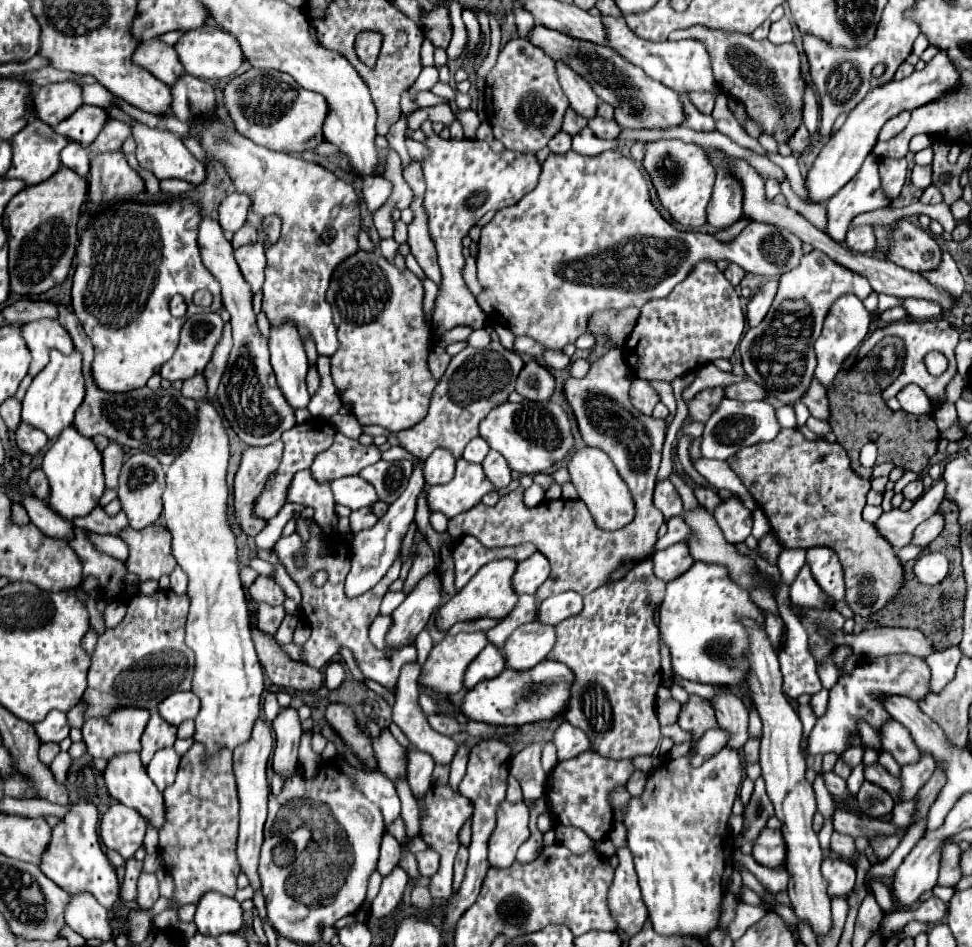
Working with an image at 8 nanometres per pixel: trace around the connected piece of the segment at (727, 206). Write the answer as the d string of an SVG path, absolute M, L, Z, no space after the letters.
M718 171L712 199L708 203L708 225L710 227L730 227L742 217L742 187L734 183L726 175L726 171Z

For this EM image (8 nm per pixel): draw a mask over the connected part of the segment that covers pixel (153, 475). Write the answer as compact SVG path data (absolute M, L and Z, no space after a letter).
M134 453L130 459L122 465L120 471L120 485L118 485L118 499L122 503L122 511L128 517L128 525L136 531L154 525L158 517L162 515L162 493L166 489L166 473L158 459L150 457L148 453Z

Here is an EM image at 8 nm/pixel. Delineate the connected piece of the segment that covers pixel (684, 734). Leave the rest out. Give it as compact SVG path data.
M678 723L668 725L668 727L662 727L662 737L670 737L676 745L678 745L678 743L686 743L686 741L692 741L692 739L694 739L692 731L682 729Z

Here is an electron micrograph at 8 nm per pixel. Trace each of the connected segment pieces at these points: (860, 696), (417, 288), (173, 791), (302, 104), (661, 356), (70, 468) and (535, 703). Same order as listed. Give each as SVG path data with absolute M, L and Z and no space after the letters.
M886 655L882 659L864 659L854 673L840 677L838 683L834 685L834 689L830 691L830 703L828 703L828 711L824 717L820 717L808 737L808 745L806 745L806 757L812 755L824 755L828 751L834 753L842 753L848 747L848 737L852 733L858 733L858 729L854 729L854 719L864 717L866 721L872 723L872 727L878 729L878 723L884 723L890 715L884 711L884 707L880 705L880 699L888 693L888 695L904 695L910 699L922 699L928 691L930 679L930 671L926 667L926 663L918 657L912 655Z
M358 251L358 255L352 255L350 259L346 259L346 263L342 263L342 267L338 267L338 271L334 271L334 281L330 281L330 291L328 291L328 303L332 307L332 313L334 313L334 325L336 325L336 331L338 331L338 341L340 341L340 349L336 351L336 355L332 357L332 379L334 379L334 385L340 393L340 399L350 407L352 415L360 421L360 425L380 425L384 427L386 431L390 433L398 433L398 431L404 431L404 429L410 429L412 425L420 423L424 417L426 417L426 411L428 411L428 403L430 403L430 395L436 387L436 379L432 377L432 373L428 371L428 353L432 349L432 343L434 343L434 335L430 331L430 327L426 325L424 321L424 313L422 313L422 299L424 299L424 289L422 289L422 283L420 279L412 273L412 271L398 271L392 263L388 263L378 251L372 251L372 253L366 253L366 251Z
M194 743L190 751L182 757L178 767L178 777L172 787L164 793L166 817L160 827L160 855L164 859L164 867L174 879L174 905L188 905L198 903L202 893L218 891L226 897L234 897L236 893L236 877L240 873L240 863L236 857L238 845L238 795L234 787L234 773L232 773L232 753L222 751L218 759L210 759L210 763L202 765L202 747Z
M248 69L226 85L224 103L236 131L270 151L302 153L316 149L324 141L322 123L330 113L330 105L322 95L300 87L288 73Z
M702 261L668 297L650 301L642 307L640 319L628 335L622 353L636 377L672 381L718 357L728 359L742 339L744 323L746 317L732 283L714 263Z
M72 425L66 427L66 431L62 431L58 441L48 449L48 453L44 455L44 461L42 461L42 469L50 483L48 507L54 513L58 513L60 517L74 521L78 517L86 517L98 505L98 501L104 493L102 455L94 447L94 443L90 439L78 435L78 431L74 431Z
M544 659L530 671L504 669L498 677L478 683L466 693L462 713L474 721L490 725L524 725L536 721L550 721L562 715L570 703L570 689L574 683L574 673L570 667L558 661Z

